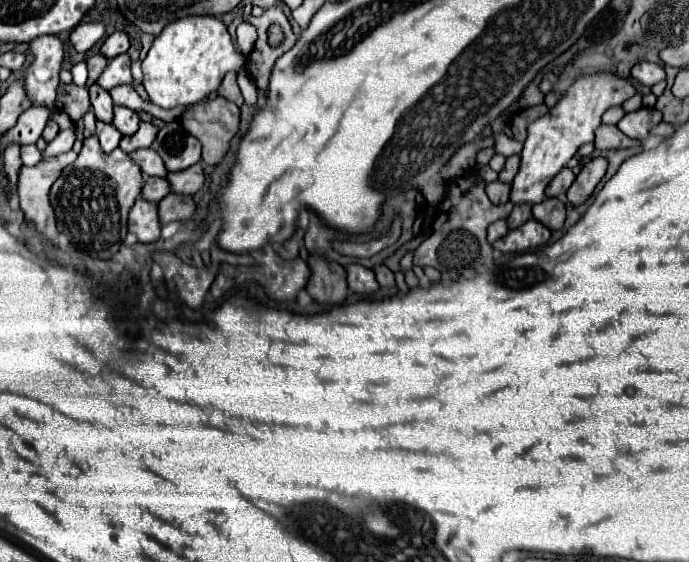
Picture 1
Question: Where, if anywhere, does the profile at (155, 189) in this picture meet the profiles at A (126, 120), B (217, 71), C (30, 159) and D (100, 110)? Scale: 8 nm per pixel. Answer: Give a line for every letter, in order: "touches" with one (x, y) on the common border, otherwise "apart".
A: apart
B: apart
C: apart
D: apart

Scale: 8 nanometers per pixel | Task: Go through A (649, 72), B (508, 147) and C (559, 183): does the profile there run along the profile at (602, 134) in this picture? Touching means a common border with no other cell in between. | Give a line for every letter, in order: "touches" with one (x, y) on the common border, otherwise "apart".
A: apart
B: apart
C: apart

